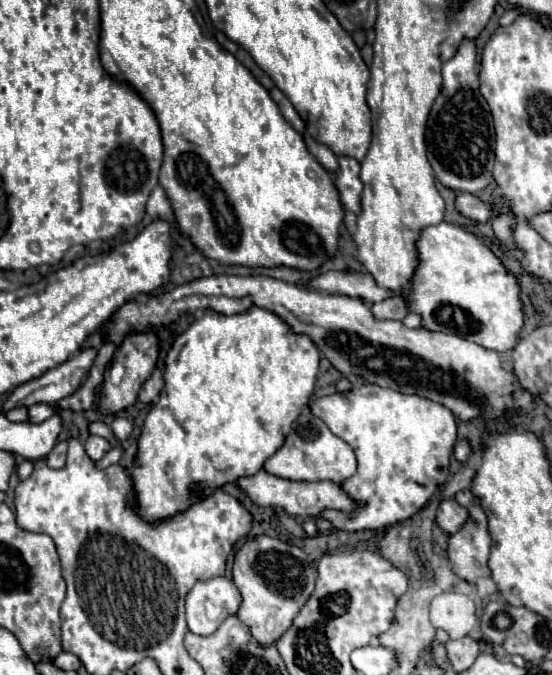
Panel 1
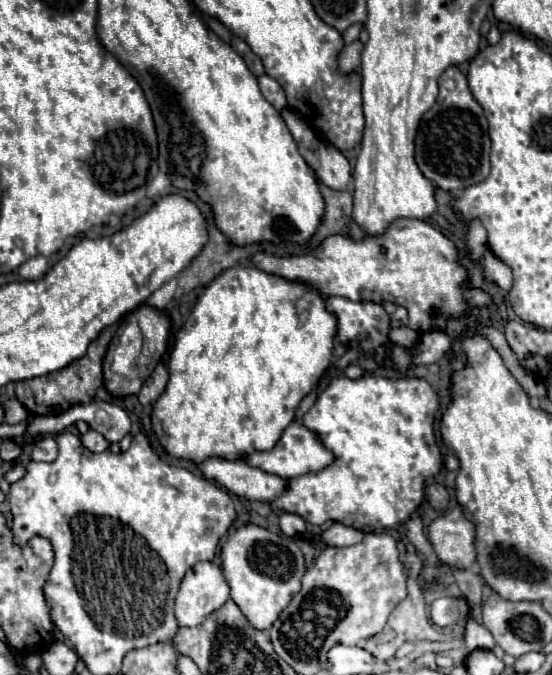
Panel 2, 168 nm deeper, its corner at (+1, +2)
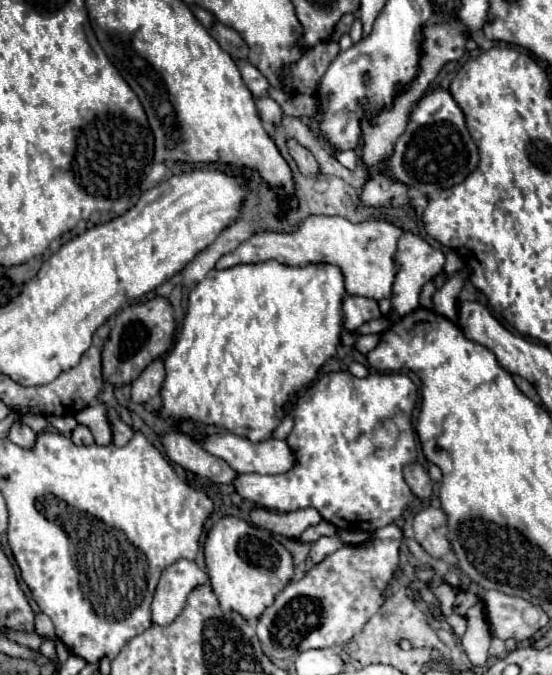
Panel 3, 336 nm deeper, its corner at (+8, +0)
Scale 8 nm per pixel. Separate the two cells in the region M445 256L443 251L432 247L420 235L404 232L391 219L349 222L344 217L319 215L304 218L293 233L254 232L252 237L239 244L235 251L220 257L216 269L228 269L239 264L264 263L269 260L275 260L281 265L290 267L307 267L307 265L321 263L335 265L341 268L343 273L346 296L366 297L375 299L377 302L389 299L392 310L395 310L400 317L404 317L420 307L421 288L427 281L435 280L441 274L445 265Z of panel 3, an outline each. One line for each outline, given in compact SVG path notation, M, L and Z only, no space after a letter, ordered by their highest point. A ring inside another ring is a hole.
M310 216L300 222L293 233L254 232L232 253L220 257L216 269L228 269L239 264L257 264L275 260L290 267L307 267L326 263L341 268L346 296L375 299L392 298L397 264L397 243L404 230L391 219L349 222L344 217Z
M404 232L397 243L396 260L399 264L399 271L396 273L395 281L392 288L392 310L395 310L400 317L408 315L415 309L420 307L421 288L427 281L437 279L438 275L443 271L445 265L445 257L443 251L435 249L423 239L420 235L414 235L410 232Z

